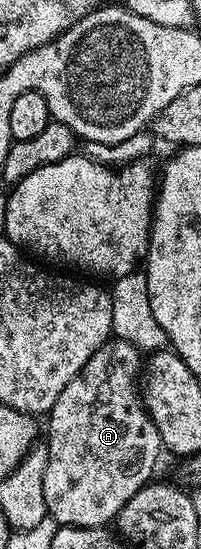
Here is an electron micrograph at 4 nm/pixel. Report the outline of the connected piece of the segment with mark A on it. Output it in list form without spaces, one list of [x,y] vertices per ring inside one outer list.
[[[109,339],[106,341],[96,353],[91,356],[85,363],[85,367],[79,374],[69,383],[65,383],[65,391],[61,391],[61,395],[57,395],[57,403],[53,403],[51,412],[46,418],[48,429],[45,444],[47,446],[47,462],[45,463],[45,507],[47,508],[48,518],[59,527],[70,527],[73,529],[98,529],[107,527],[118,518],[119,512],[125,507],[125,503],[129,503],[129,499],[133,499],[133,495],[137,495],[137,491],[143,488],[152,480],[151,477],[155,473],[155,464],[159,461],[159,453],[164,452],[163,440],[157,431],[157,427],[153,423],[153,419],[147,414],[147,407],[143,403],[140,386],[135,386],[135,376],[144,368],[145,361],[141,358],[141,350],[131,341]]]

